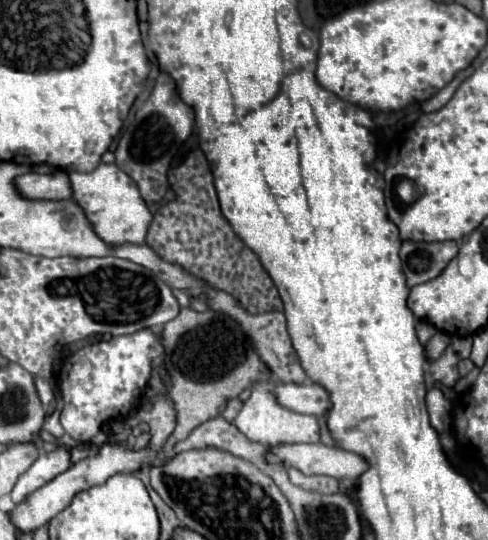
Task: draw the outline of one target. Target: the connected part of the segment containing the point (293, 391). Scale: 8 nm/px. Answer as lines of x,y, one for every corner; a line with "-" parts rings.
304,383
304,385
278,385
276,389
278,403
306,415
326,415
330,411
330,393
318,383

